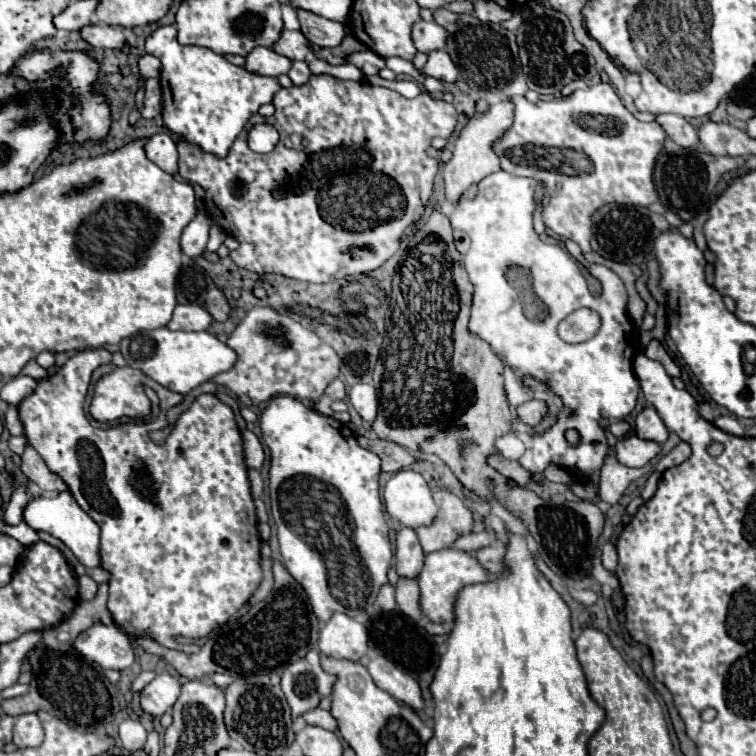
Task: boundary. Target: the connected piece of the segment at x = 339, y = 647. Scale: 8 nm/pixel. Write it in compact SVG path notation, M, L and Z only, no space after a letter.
M335 612L323 626L319 636L319 650L331 658L361 660L367 654L367 628L355 618Z

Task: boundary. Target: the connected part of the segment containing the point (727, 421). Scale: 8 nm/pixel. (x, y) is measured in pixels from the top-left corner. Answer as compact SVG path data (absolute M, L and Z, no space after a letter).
M719 416L719 418L713 420L713 424L717 428L721 428L723 432L729 432L729 434L735 434L735 436L743 436L745 434L743 424L739 424L739 420L733 418L733 416Z

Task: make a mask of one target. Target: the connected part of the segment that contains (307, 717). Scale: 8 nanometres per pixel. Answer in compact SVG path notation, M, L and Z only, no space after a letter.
M313 708L311 712L305 712L305 714L303 714L303 720L305 720L307 724L315 724L315 726L327 728L327 730L331 730L331 732L337 730L335 718L333 718L327 710L323 710L323 708Z

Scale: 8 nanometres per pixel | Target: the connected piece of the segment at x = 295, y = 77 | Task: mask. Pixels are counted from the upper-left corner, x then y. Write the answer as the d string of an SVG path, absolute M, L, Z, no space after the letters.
M293 62L291 70L289 70L289 78L293 80L293 84L301 86L309 80L309 76L311 76L311 70L309 70L307 62Z

